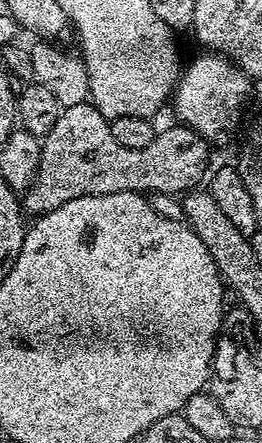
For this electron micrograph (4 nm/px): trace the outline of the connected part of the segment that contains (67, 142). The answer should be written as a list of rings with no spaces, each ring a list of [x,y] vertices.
[[[89,101],[75,103],[75,107],[64,107],[59,119],[55,119],[55,127],[41,141],[41,158],[35,179],[23,193],[23,209],[26,214],[40,215],[50,213],[63,203],[71,203],[71,199],[90,197],[91,195],[115,195],[116,193],[171,193],[184,195],[206,176],[209,165],[210,142],[205,140],[189,126],[174,123],[170,129],[162,128],[155,139],[147,147],[123,147],[111,135],[110,118],[104,117]]]

